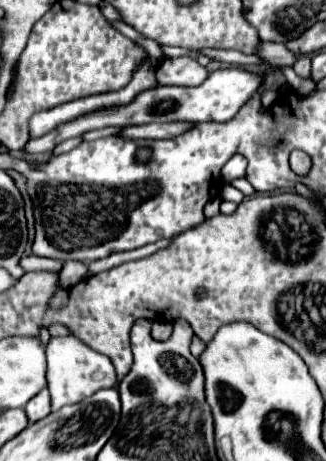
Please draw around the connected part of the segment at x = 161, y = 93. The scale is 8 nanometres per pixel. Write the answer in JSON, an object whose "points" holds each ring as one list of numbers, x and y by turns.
{"points":[[219,68,209,78,195,88,177,88,177,86,157,86,155,90,145,90,131,102,131,106,123,106,123,110,103,110,103,114,91,114,91,118,79,118,79,122,67,122,67,126,59,126,59,130,51,130,39,138,31,138,23,148,27,154,43,154,53,150,59,142,81,136,95,128,105,126,133,126,133,124,151,124,151,122,227,122,231,120,259,90,263,90,263,74,253,74,243,68]]}

